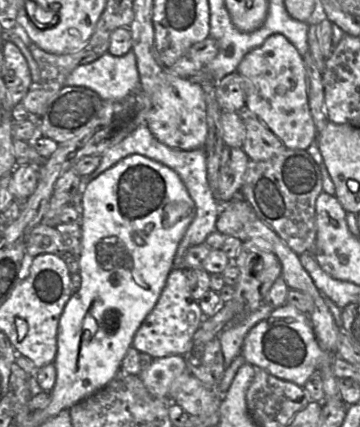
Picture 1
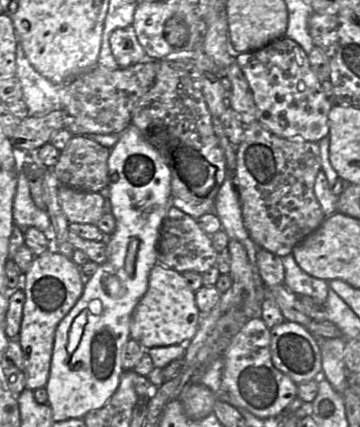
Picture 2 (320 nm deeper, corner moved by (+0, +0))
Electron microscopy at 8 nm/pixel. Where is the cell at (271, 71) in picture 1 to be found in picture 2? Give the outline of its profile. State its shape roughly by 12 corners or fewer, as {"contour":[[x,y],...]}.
{"contour":[[284,36],[235,60],[256,121],[316,143],[333,104]]}

